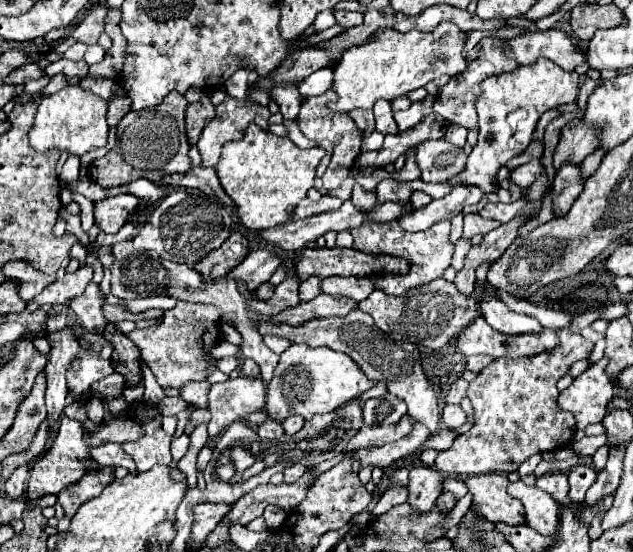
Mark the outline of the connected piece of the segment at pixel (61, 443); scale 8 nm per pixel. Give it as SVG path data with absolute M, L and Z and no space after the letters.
M62 416L54 444L46 450L46 454L42 454L32 464L26 496L32 498L32 500L44 498L48 494L58 496L66 486L72 486L74 480L82 478L82 474L86 474L86 464L84 464L86 458L92 458L92 456L90 456L90 446L86 446L86 442L84 442L84 430L82 430L80 422Z

